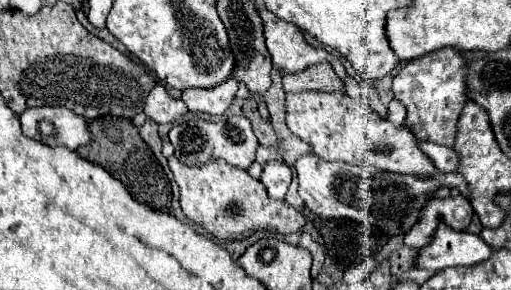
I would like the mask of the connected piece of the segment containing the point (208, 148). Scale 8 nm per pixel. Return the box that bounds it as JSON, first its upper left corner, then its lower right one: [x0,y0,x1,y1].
[168,117,258,169]

